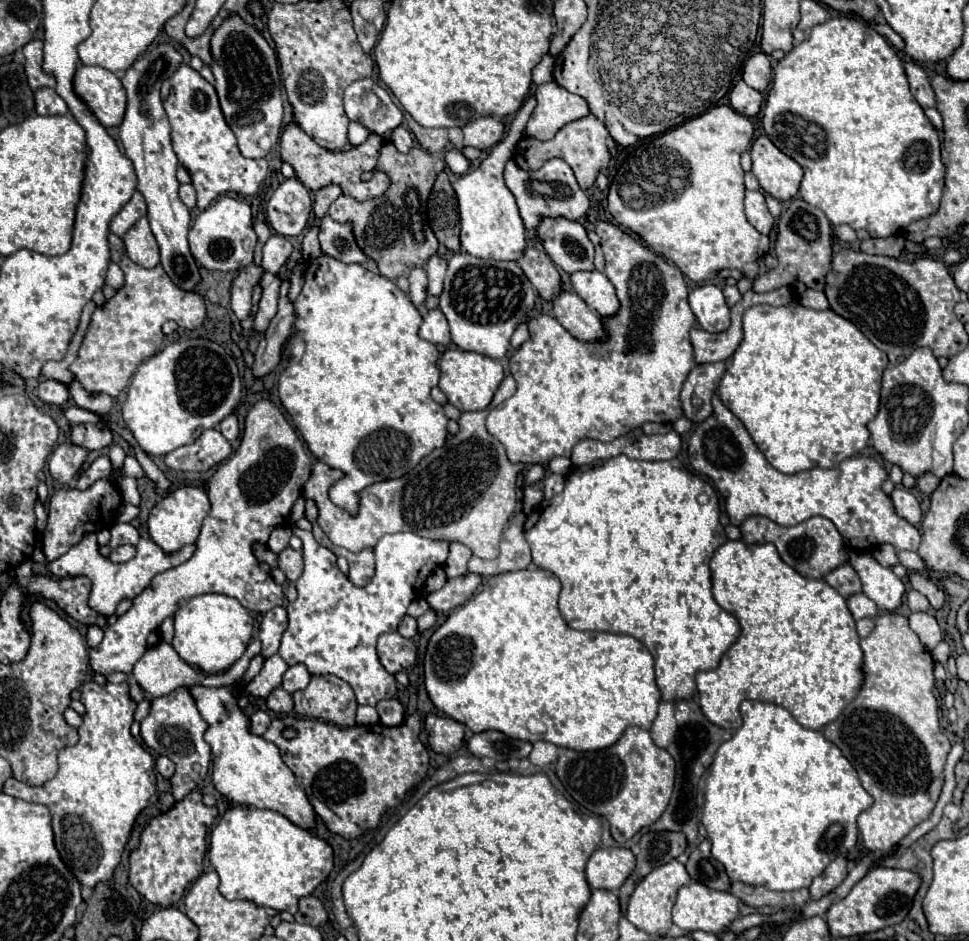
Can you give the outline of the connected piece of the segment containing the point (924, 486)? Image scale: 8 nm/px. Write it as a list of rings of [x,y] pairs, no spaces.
[[[925,474],[925,476],[921,476],[921,478],[917,480],[917,486],[919,486],[919,490],[921,490],[923,494],[931,494],[931,492],[937,488],[937,484],[939,484],[939,480],[937,480],[933,474]]]

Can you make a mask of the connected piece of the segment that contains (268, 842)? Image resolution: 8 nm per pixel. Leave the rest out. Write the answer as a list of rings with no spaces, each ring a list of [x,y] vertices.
[[[235,806],[225,812],[221,822],[211,832],[209,842],[209,862],[217,870],[221,884],[219,892],[227,900],[249,900],[259,906],[275,908],[277,912],[297,912],[297,902],[303,896],[309,896],[319,882],[323,882],[333,868],[333,850],[319,836],[297,828],[285,816],[273,810],[259,810],[249,806]]]

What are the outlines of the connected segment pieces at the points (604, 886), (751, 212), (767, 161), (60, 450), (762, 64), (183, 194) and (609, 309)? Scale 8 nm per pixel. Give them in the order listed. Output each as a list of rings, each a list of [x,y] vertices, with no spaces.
[[[597,848],[585,868],[591,888],[617,892],[635,868],[635,856],[627,848]]]
[[[745,192],[745,216],[765,236],[769,236],[775,218],[771,216],[761,192]]]
[[[759,136],[751,146],[753,174],[761,188],[779,202],[791,202],[803,180],[803,168],[783,154],[767,136]]]
[[[65,442],[65,444],[59,444],[53,454],[49,456],[49,472],[53,476],[53,480],[57,482],[69,482],[81,468],[81,464],[85,462],[87,458],[87,450],[85,448],[79,448],[71,442]]]
[[[763,52],[753,54],[745,66],[743,66],[743,80],[745,84],[749,84],[755,90],[765,90],[769,86],[771,80],[771,64],[769,64],[769,56]]]
[[[183,184],[179,188],[179,198],[187,208],[195,208],[195,188],[191,184]]]
[[[597,270],[575,272],[571,274],[571,286],[585,300],[585,304],[595,308],[603,318],[615,316],[615,312],[619,312],[619,298],[615,296],[615,286],[607,280],[605,274]]]

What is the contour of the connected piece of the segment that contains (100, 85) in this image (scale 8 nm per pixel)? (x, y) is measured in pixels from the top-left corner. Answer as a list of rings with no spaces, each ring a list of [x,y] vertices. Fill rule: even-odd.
[[[79,66],[73,76],[73,90],[101,126],[119,126],[127,98],[121,80],[101,66]]]

